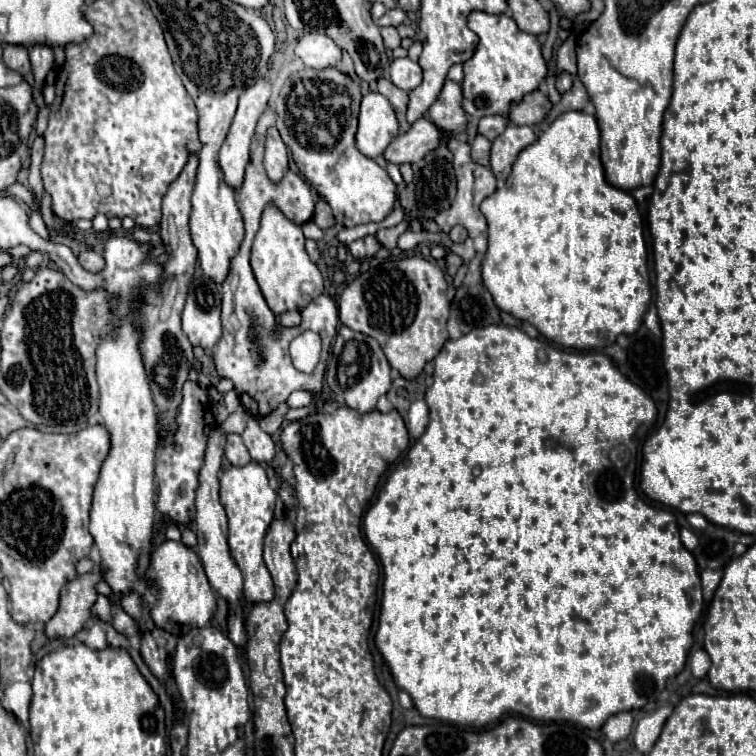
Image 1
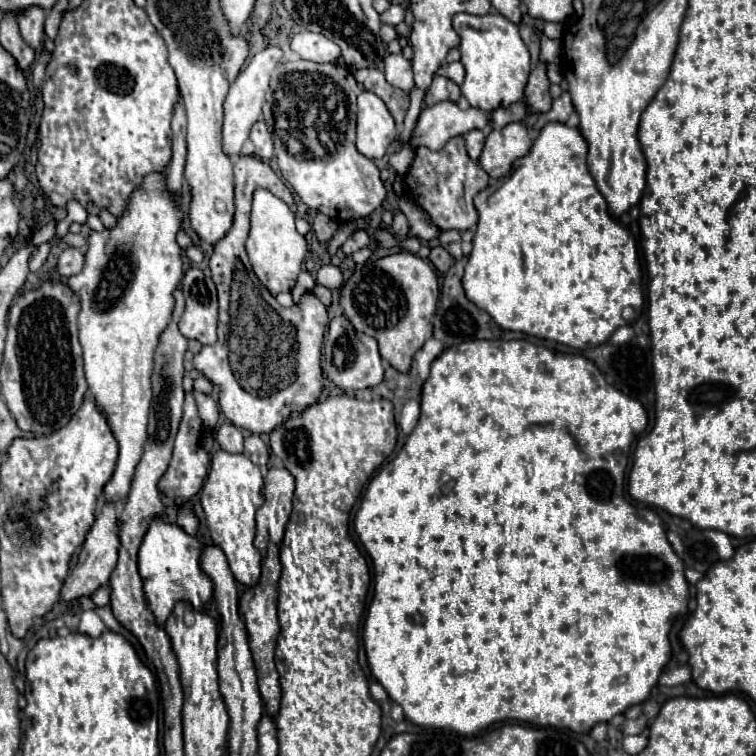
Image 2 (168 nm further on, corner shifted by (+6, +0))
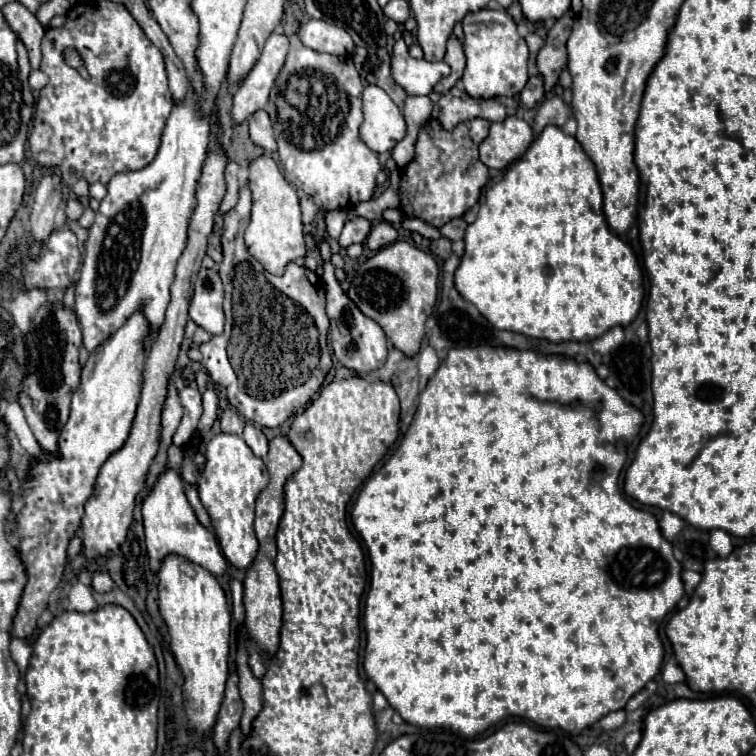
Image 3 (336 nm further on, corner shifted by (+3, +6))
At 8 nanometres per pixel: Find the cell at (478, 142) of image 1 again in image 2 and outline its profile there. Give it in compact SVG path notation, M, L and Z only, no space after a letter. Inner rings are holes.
M471 130L471 132L467 132L463 138L465 138L467 152L469 152L471 160L477 160L479 154L481 154L481 150L483 150L483 144L485 144L485 132L481 132L481 130Z

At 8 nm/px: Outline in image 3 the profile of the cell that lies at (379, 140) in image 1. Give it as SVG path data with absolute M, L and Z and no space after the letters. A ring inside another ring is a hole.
M378 86L364 88L364 122L360 126L362 142L374 152L390 152L406 134L406 124L398 106Z

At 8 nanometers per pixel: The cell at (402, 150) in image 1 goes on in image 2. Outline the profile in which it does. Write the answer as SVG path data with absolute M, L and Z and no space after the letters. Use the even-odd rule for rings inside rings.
M445 100L441 104L429 106L421 112L413 146L427 146L429 150L441 150L449 138L461 136L469 130L491 130L491 118L479 108L461 110L459 104Z

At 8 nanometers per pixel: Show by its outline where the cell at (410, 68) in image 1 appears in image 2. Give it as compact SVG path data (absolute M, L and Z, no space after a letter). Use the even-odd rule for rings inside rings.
M403 54L385 56L385 78L389 80L389 84L393 84L395 88L401 88L407 94L415 88L411 62L407 58L403 58Z

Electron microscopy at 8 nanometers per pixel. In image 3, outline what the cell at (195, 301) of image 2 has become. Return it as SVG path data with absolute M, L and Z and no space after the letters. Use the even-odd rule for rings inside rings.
M202 268L194 278L194 296L190 300L190 318L208 334L222 334L222 280L216 270Z

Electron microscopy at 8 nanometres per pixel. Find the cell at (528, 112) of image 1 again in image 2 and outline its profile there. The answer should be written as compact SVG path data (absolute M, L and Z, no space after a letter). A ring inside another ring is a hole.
M539 62L531 74L525 88L525 100L529 110L533 112L547 112L551 108L551 96L549 96L549 78L547 78L547 64Z

